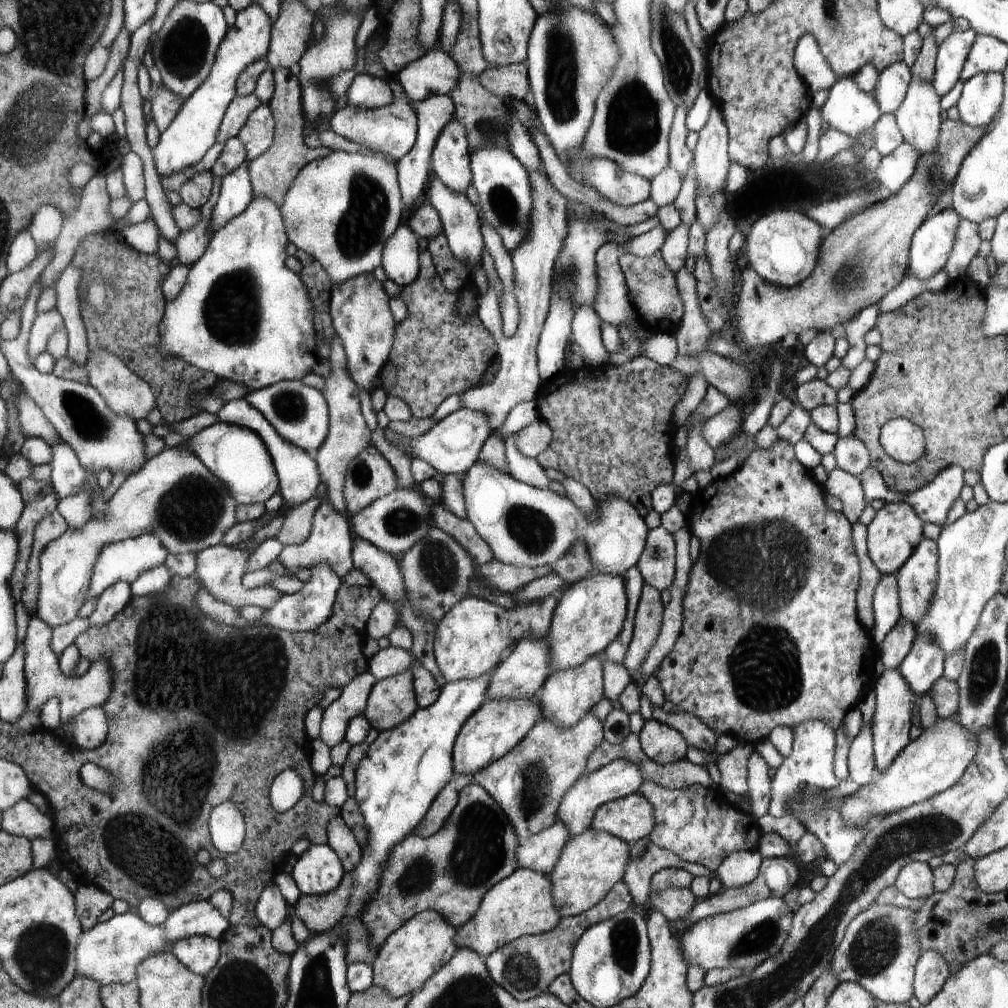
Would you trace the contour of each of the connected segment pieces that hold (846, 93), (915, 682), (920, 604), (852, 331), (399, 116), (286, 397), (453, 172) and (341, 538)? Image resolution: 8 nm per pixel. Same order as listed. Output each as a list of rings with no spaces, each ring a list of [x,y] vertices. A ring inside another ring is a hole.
[[[853,79],[837,80],[821,108],[821,118],[830,128],[858,141],[873,130],[881,114],[873,94],[860,90]]]
[[[918,633],[913,648],[897,669],[901,672],[902,678],[909,683],[913,693],[922,697],[943,676],[945,657],[938,645],[927,635]]]
[[[930,539],[922,540],[920,546],[915,550],[912,557],[905,562],[902,569],[894,574],[897,578],[897,587],[898,587],[898,600],[900,605],[901,614],[904,619],[907,621],[913,622],[913,625],[917,626],[917,622],[921,621],[925,614],[928,613],[930,601],[934,596],[934,591],[936,590],[937,584],[937,570],[940,565],[940,551],[937,549],[937,541]]]
[[[872,305],[848,321],[845,338],[849,342],[849,349],[842,360],[832,357],[826,362],[826,370],[829,373],[836,370],[841,364],[851,372],[862,360],[866,359],[864,352],[867,345],[864,343],[864,335],[875,328],[880,313],[879,305]]]
[[[398,80],[389,82],[395,94],[395,102],[383,107],[357,107],[347,105],[336,110],[331,119],[331,128],[338,136],[351,140],[372,153],[379,153],[399,161],[410,152],[417,139],[417,118],[415,110],[407,102],[406,94]]]
[[[301,380],[282,381],[257,391],[250,391],[246,397],[264,415],[264,418],[286,440],[314,454],[325,444],[329,434],[329,405],[321,391],[302,383]]]
[[[452,117],[434,144],[431,154],[431,174],[453,191],[464,194],[471,184],[471,152],[464,124]]]
[[[328,500],[315,510],[312,528],[306,542],[301,545],[284,545],[277,560],[290,575],[296,575],[304,568],[311,568],[324,563],[341,579],[353,568],[353,540],[355,539],[351,525],[343,514],[340,514]]]

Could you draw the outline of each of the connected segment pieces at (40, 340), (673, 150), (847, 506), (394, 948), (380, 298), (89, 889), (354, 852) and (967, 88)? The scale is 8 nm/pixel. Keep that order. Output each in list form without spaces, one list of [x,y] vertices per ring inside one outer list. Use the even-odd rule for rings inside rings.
[[[59,308],[38,316],[33,324],[29,344],[29,353],[34,362],[39,354],[46,351],[53,336],[57,332],[64,331],[65,329],[67,330],[67,324]]]
[[[678,107],[673,118],[672,132],[669,134],[670,167],[677,170],[684,178],[688,167],[693,162],[693,152],[686,147],[687,110]]]
[[[838,468],[829,473],[825,485],[832,496],[840,498],[842,501],[841,512],[846,515],[850,524],[858,523],[860,515],[867,505],[859,477]]]
[[[439,912],[418,913],[379,948],[371,964],[374,985],[385,988],[394,999],[418,993],[433,974],[455,956],[458,951],[456,933],[457,929],[450,926]]]
[[[372,273],[358,275],[332,288],[330,316],[336,334],[346,349],[347,368],[354,382],[369,394],[374,390],[376,374],[380,374],[380,370],[389,362],[397,332],[397,322],[388,308],[390,299]]]
[[[84,885],[74,893],[78,918],[86,931],[91,931],[98,923],[100,917],[114,906],[116,899],[112,894],[96,885]]]
[[[340,814],[329,822],[327,844],[337,852],[345,872],[353,872],[361,864],[361,845]]]
[[[978,73],[965,80],[956,104],[960,120],[971,127],[994,121],[1004,102],[1004,74]]]

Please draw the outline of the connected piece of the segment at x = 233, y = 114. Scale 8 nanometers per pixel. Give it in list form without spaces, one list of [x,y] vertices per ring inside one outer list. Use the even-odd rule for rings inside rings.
[[[238,95],[228,108],[228,114],[221,126],[219,141],[228,142],[232,137],[240,135],[249,116],[262,105],[264,104],[261,104],[256,95]]]

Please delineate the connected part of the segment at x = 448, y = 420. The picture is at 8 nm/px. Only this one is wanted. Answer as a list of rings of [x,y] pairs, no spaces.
[[[463,407],[438,421],[431,430],[419,438],[410,439],[399,434],[402,442],[399,445],[393,445],[410,458],[412,455],[416,455],[419,459],[425,460],[442,474],[462,478],[477,464],[481,450],[492,433],[489,419],[485,414]]]

